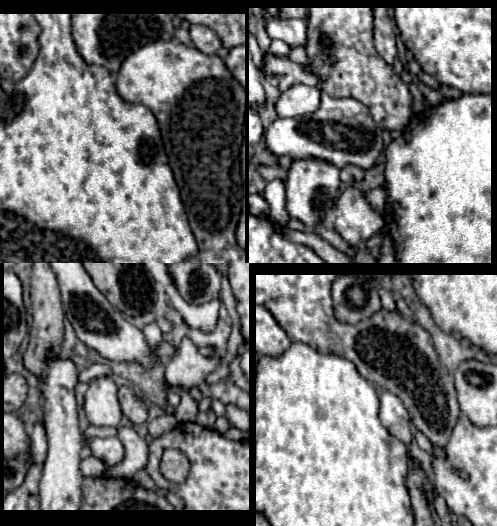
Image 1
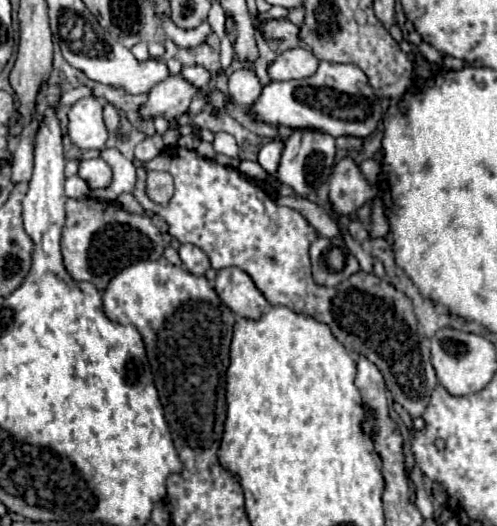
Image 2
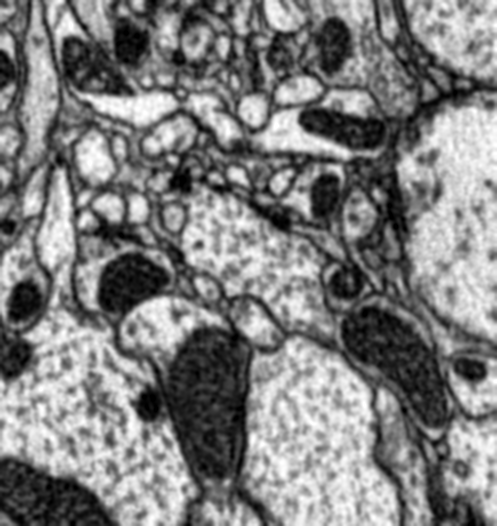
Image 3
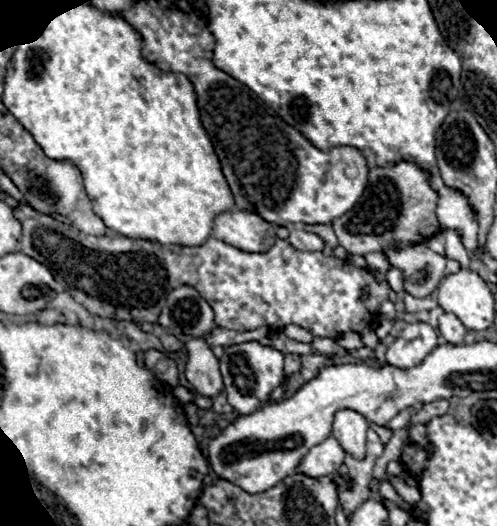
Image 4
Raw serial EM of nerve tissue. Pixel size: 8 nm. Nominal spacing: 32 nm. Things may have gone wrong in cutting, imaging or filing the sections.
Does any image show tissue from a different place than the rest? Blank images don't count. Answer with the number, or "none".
none

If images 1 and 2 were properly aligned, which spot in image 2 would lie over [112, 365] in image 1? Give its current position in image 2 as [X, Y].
[99, 85]

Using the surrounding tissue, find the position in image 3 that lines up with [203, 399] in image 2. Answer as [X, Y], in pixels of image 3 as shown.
[221, 428]

